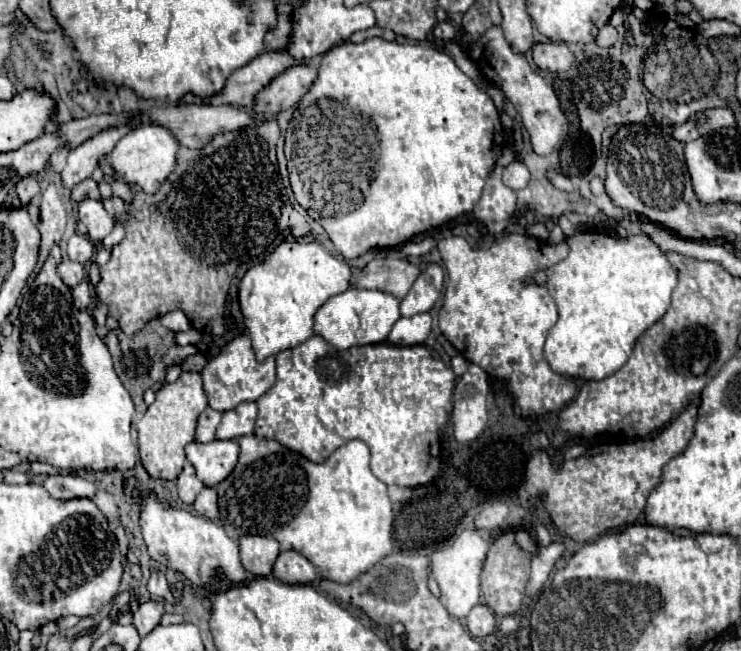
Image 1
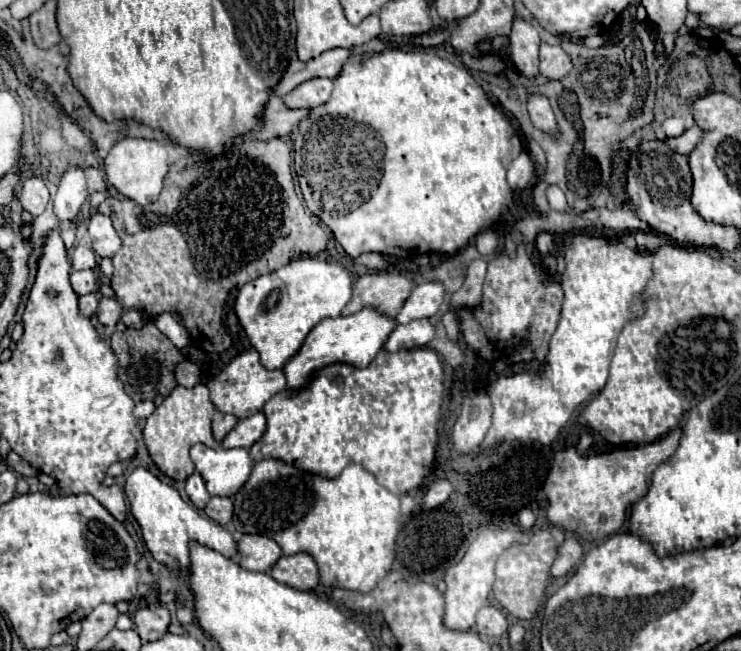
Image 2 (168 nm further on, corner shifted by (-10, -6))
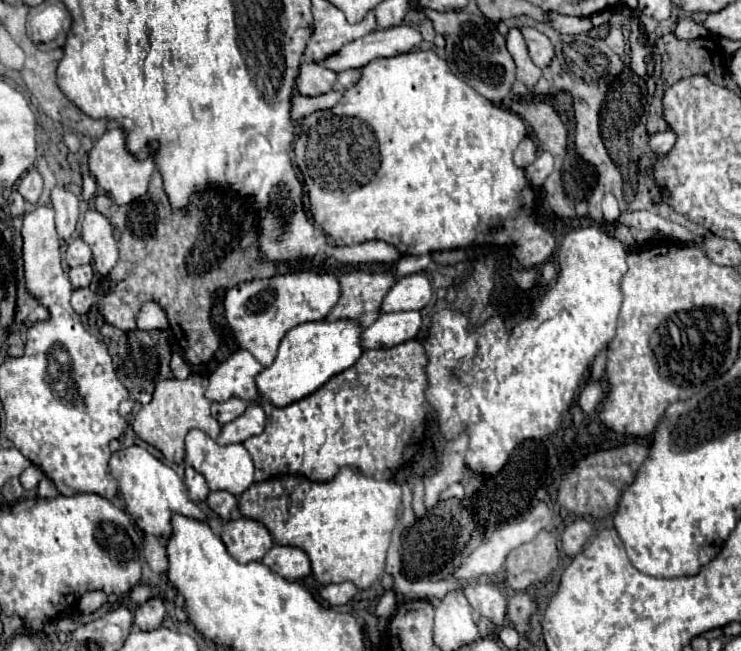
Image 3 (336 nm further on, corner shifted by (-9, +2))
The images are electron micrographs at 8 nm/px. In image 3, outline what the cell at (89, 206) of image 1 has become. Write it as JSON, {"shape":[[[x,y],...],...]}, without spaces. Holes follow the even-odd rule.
{"shape":[[[89,210],[83,220],[81,238],[91,246],[93,266],[101,276],[107,276],[117,262],[117,242],[111,222],[97,210]]]}

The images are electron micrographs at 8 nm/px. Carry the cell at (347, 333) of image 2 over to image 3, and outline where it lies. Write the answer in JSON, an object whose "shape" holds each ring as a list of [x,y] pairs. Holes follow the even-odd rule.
{"shape":[[[347,318],[333,322],[331,320],[305,322],[289,330],[281,340],[275,362],[255,378],[261,400],[267,398],[275,406],[285,406],[299,398],[305,398],[307,394],[313,394],[331,376],[343,372],[345,368],[353,366],[359,360],[359,356],[363,354],[361,332],[363,332],[361,324]]]}

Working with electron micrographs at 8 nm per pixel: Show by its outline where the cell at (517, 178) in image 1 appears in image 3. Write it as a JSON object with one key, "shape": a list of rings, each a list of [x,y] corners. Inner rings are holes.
{"shape":[[[523,140],[517,148],[515,148],[515,154],[513,154],[513,162],[517,168],[525,168],[529,166],[531,162],[535,162],[537,158],[537,146],[533,140]]]}

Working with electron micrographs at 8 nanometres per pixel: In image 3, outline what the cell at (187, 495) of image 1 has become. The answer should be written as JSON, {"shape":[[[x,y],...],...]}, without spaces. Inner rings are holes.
{"shape":[[[187,464],[187,468],[185,468],[185,484],[187,484],[187,488],[189,488],[189,498],[191,498],[193,502],[203,502],[203,500],[207,498],[209,486],[207,486],[205,478],[203,478],[193,466],[189,466],[189,464]]]}

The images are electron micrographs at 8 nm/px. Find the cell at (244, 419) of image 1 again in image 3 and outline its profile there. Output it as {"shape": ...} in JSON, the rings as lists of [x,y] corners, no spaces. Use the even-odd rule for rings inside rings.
{"shape":[[[249,404],[247,410],[235,418],[235,422],[229,422],[223,426],[217,442],[219,444],[235,444],[235,442],[245,442],[251,436],[261,434],[265,428],[265,412],[259,404]]]}

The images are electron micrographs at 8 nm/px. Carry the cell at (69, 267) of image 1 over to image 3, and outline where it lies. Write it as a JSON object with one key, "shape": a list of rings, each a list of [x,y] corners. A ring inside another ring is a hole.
{"shape":[[[91,264],[71,268],[69,270],[69,280],[71,280],[73,288],[85,288],[85,286],[89,286],[93,282],[93,268],[91,268]]]}

